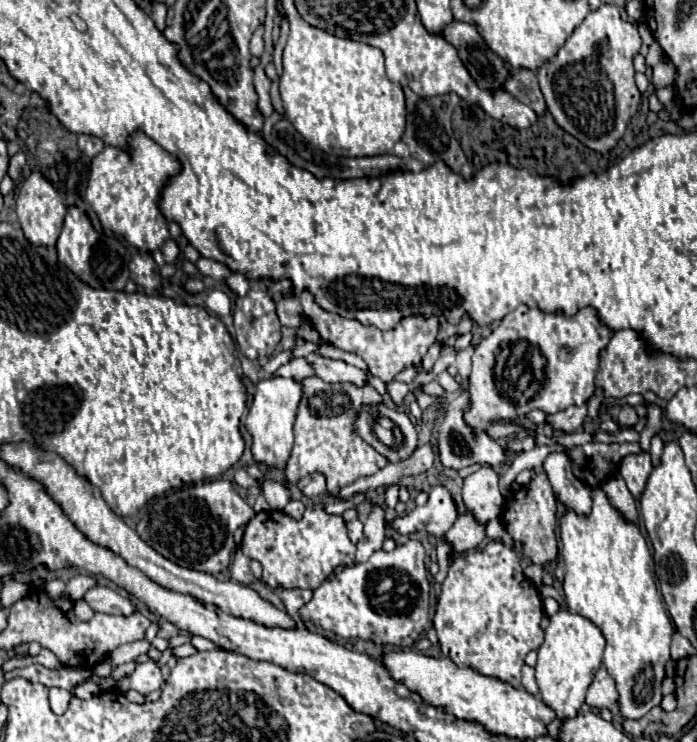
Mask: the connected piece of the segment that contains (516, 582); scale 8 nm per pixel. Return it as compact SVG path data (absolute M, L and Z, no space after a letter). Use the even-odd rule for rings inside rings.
M488 541L488 545L482 551L474 549L454 555L436 605L434 629L438 633L442 653L450 657L456 665L474 669L476 673L488 677L498 677L500 681L510 683L518 689L520 669L524 665L526 653L538 649L544 641L544 631L540 629L542 615L542 599L538 595L538 589L530 581L526 581L512 547L506 547L502 541Z

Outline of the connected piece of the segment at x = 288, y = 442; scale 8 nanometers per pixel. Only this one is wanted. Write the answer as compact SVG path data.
M274 377L274 379L262 379L256 385L254 401L250 405L250 411L246 415L246 431L252 435L252 455L256 463L266 465L268 469L280 469L286 465L292 443L294 443L294 433L292 425L296 419L296 409L302 399L302 385L296 379L284 379L284 377Z

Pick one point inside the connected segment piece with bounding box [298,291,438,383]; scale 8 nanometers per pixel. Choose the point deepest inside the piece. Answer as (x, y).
(386, 353)

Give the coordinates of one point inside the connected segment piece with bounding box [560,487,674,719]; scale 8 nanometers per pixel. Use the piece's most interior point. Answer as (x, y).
(608, 580)

